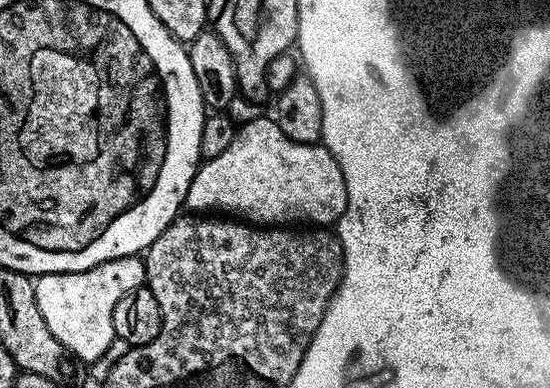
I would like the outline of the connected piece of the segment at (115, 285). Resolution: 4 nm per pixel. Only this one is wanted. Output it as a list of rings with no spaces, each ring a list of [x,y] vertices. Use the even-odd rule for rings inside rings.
[[[139,255],[107,259],[87,271],[66,271],[60,275],[40,275],[34,280],[37,309],[49,325],[49,333],[76,360],[99,359],[116,342],[113,309],[125,293],[144,286],[147,264]]]

